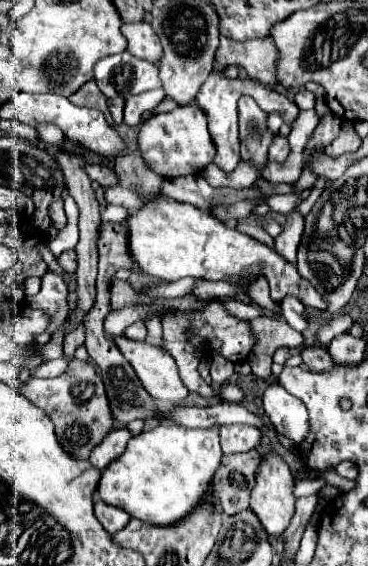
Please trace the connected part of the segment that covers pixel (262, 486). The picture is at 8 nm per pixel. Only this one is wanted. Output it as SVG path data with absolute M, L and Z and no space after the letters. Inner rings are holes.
M271 452L259 466L259 472L257 472L257 484L251 492L251 510L255 512L255 516L259 518L259 522L263 524L263 528L267 530L269 538L279 538L293 514L295 514L295 496L293 496L293 486L295 486L295 478L289 470L289 466L283 462L283 458L275 452Z

